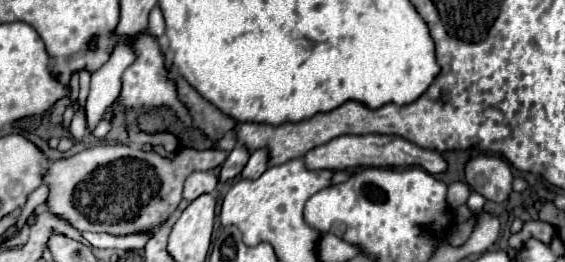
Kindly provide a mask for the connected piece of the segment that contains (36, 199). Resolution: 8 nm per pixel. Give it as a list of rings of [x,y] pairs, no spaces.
[[[43,184],[28,196],[28,200],[26,201],[26,204],[23,206],[20,218],[16,223],[16,227],[19,231],[27,222],[27,219],[30,216],[30,214],[32,214],[39,205],[44,204],[46,202],[48,194],[49,189],[46,185]]]

